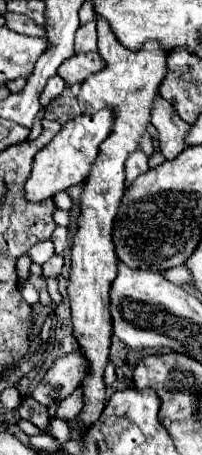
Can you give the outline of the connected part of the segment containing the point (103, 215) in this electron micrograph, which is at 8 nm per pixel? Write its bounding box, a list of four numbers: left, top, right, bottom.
[68,19,166,429]

